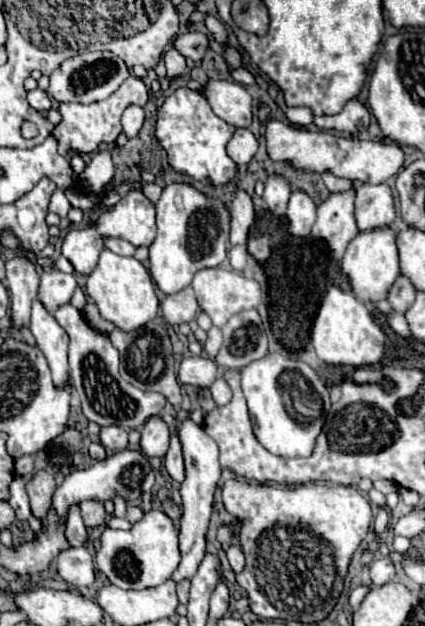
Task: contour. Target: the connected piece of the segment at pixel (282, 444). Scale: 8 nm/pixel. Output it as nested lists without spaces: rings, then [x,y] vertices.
[[[268,353],[266,357],[246,365],[240,373],[242,373],[242,391],[244,391],[244,397],[248,401],[248,409],[250,409],[250,419],[252,419],[252,425],[254,425],[254,435],[258,437],[258,441],[274,455],[282,455],[282,457],[308,457],[312,453],[312,447],[314,447],[314,441],[316,437],[320,435],[320,427],[322,427],[322,421],[316,419],[314,423],[308,423],[308,425],[300,425],[296,423],[288,411],[284,409],[284,403],[282,403],[282,397],[276,389],[276,379],[282,371],[286,369],[296,369],[300,371],[308,381],[310,385],[322,395],[324,399],[324,407],[330,407],[330,397],[328,397],[328,389],[326,385],[322,385],[318,373],[304,361],[296,361],[296,359],[286,359],[282,357],[280,353]]]

